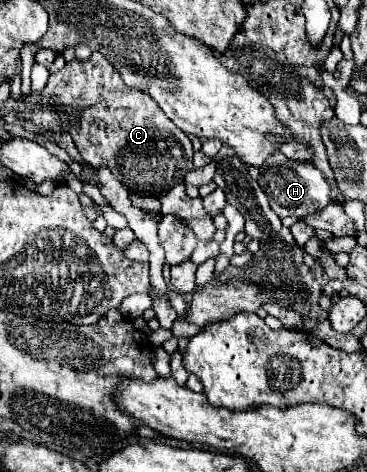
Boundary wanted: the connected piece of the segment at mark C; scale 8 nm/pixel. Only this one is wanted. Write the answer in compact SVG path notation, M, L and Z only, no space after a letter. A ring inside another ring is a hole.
M95 51L87 61L73 59L73 63L67 63L61 71L49 75L45 89L41 93L35 91L29 99L45 101L45 95L53 95L51 99L59 103L59 109L81 115L81 123L71 131L81 157L95 169L107 167L131 193L159 197L159 193L167 193L173 185L183 183L185 175L193 169L193 147L189 137L167 119L161 107L147 93L127 87L119 71L115 71L115 67L99 51Z

